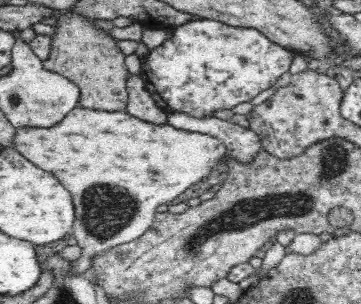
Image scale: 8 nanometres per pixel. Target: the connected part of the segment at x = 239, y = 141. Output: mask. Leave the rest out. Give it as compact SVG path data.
M168 111L167 120L168 124L180 131L205 133L218 138L225 145L227 157L242 162L251 160L263 147L260 136L249 127L228 122L214 115L194 117L180 111Z

